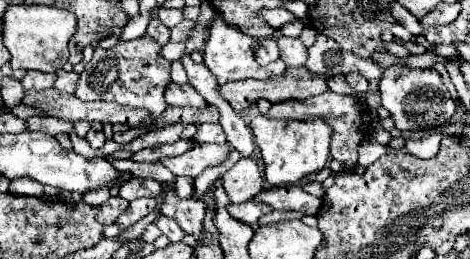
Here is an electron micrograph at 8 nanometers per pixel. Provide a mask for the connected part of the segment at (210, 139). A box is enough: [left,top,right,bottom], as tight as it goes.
[196,123,226,143]

